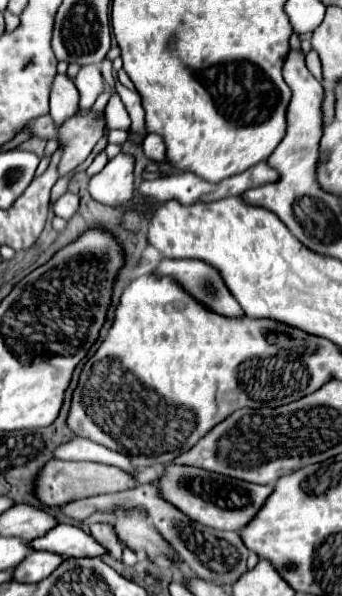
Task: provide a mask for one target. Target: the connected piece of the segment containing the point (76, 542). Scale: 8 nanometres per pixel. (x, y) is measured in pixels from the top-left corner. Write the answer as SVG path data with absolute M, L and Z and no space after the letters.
M57 524L53 526L53 530L49 530L45 536L35 538L33 542L29 542L29 546L33 550L49 550L55 554L63 554L67 556L101 556L107 550L95 542L93 536L85 534L81 528L77 526L69 526L69 524Z

